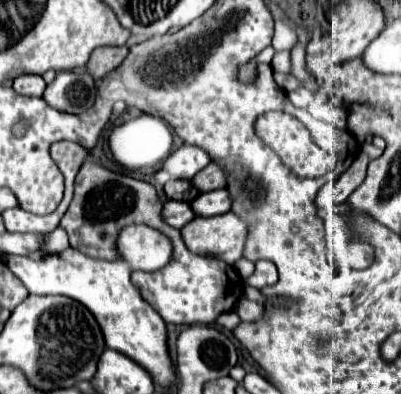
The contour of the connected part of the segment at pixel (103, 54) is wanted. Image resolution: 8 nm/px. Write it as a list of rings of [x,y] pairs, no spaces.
[[[122,45],[122,47],[98,47],[90,55],[90,61],[86,63],[86,67],[94,79],[102,79],[112,69],[116,69],[124,61],[126,55],[128,55],[126,45]]]

